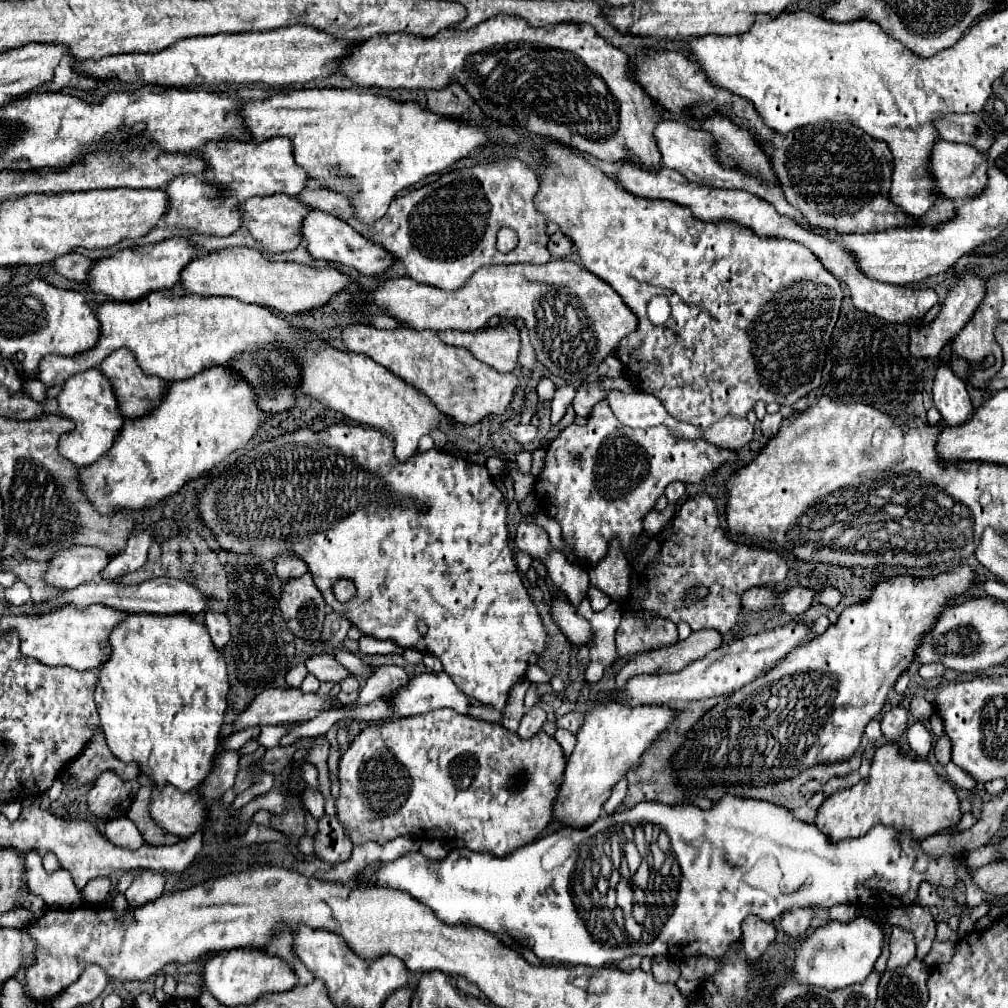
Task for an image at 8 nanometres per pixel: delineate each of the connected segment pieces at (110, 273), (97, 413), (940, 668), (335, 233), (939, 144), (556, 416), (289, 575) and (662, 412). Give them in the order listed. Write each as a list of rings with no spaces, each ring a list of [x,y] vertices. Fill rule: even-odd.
[[[168,239],[154,245],[134,247],[134,249],[122,249],[112,257],[104,257],[92,263],[88,271],[88,285],[96,293],[104,293],[108,297],[120,297],[120,301],[134,301],[138,297],[144,297],[146,293],[170,289],[176,285],[180,271],[188,261],[196,257],[196,249],[186,239]]]
[[[88,369],[66,379],[62,391],[56,397],[56,403],[64,417],[76,419],[76,427],[60,437],[58,453],[78,467],[98,461],[98,457],[112,447],[112,441],[116,437],[114,433],[118,433],[124,423],[124,417],[118,413],[112,383],[98,369]]]
[[[932,663],[932,665],[922,665],[918,669],[922,679],[934,679],[934,677],[942,677],[946,673],[946,667],[942,663]]]
[[[310,211],[304,217],[302,229],[300,229],[300,237],[302,237],[302,243],[306,245],[308,253],[314,259],[336,263],[336,265],[354,267],[356,271],[360,271],[362,275],[368,275],[368,277],[382,275],[384,269],[390,267],[390,263],[394,261],[394,257],[390,253],[386,253],[380,245],[376,245],[370,239],[362,237],[346,221],[342,221],[342,219],[338,219],[338,217],[330,215],[330,213],[324,213],[324,211]]]
[[[944,139],[934,141],[932,151],[930,151],[928,169],[930,169],[930,175],[932,175],[940,195],[944,195],[948,199],[954,199],[954,201],[976,197],[986,187],[986,155],[976,151],[970,145],[948,143]]]
[[[564,385],[564,387],[560,387],[556,391],[556,395],[554,395],[552,403],[550,403],[550,421],[552,421],[552,425],[556,425],[564,417],[568,405],[572,405],[572,401],[576,397],[576,391],[578,389],[572,387],[572,385]]]
[[[284,553],[282,557],[274,559],[274,563],[276,563],[276,575],[280,581],[288,581],[308,573],[308,565],[302,561],[302,557],[294,553]]]
[[[608,391],[604,397],[614,411],[616,419],[632,429],[650,429],[656,425],[666,425],[674,437],[682,437],[676,431],[676,421],[668,415],[662,401],[650,393],[622,393]]]

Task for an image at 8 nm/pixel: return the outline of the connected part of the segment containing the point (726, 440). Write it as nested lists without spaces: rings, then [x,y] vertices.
[[[724,417],[716,425],[700,431],[700,437],[726,449],[742,449],[752,441],[754,427],[748,423],[748,419],[734,419],[734,417]]]

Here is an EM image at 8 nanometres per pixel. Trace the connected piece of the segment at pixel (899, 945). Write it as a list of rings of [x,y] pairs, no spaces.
[[[892,927],[892,937],[890,937],[890,959],[886,969],[902,967],[910,963],[916,957],[916,943],[912,931],[904,927]]]

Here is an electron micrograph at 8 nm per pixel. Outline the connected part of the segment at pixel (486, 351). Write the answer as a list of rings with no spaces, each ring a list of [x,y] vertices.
[[[500,323],[498,327],[486,327],[480,331],[440,331],[438,337],[454,347],[464,347],[472,355],[492,365],[498,371],[512,371],[516,367],[516,355],[520,349],[520,335],[514,323]]]

